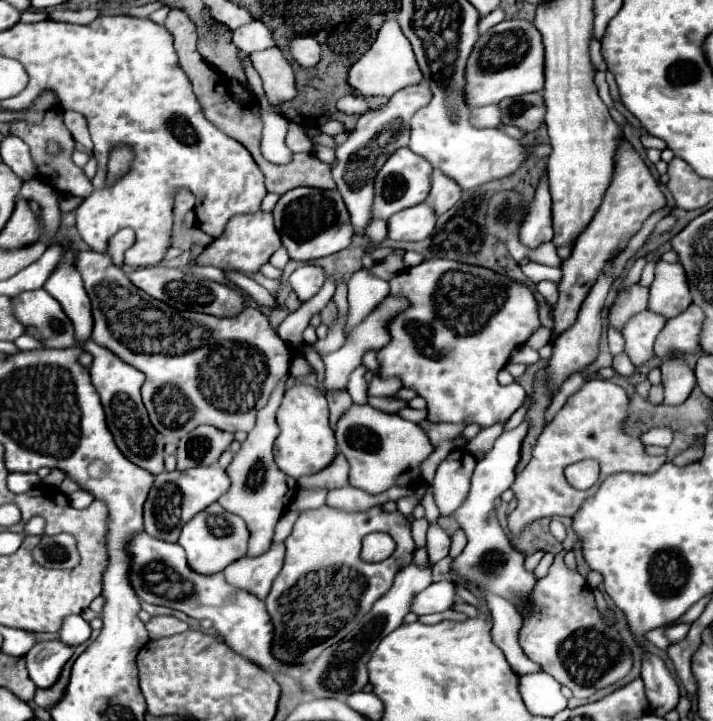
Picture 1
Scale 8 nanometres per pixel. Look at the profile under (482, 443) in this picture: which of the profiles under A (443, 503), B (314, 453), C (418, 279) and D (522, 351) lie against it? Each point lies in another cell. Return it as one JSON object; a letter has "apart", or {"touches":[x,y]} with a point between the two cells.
{"A":{"touches":[468,452]},"B":"apart","C":{"touches":[492,424]},"D":"apart"}

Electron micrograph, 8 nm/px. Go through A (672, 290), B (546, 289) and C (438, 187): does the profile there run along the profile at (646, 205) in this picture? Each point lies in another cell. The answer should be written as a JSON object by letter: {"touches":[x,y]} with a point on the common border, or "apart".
{"A":"apart","B":{"touches":[557,295]},"C":"apart"}

